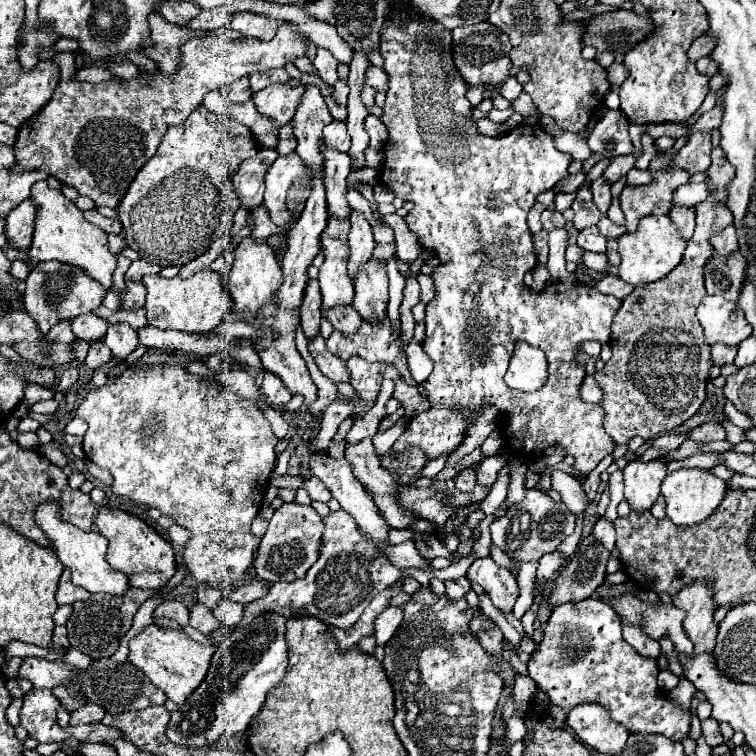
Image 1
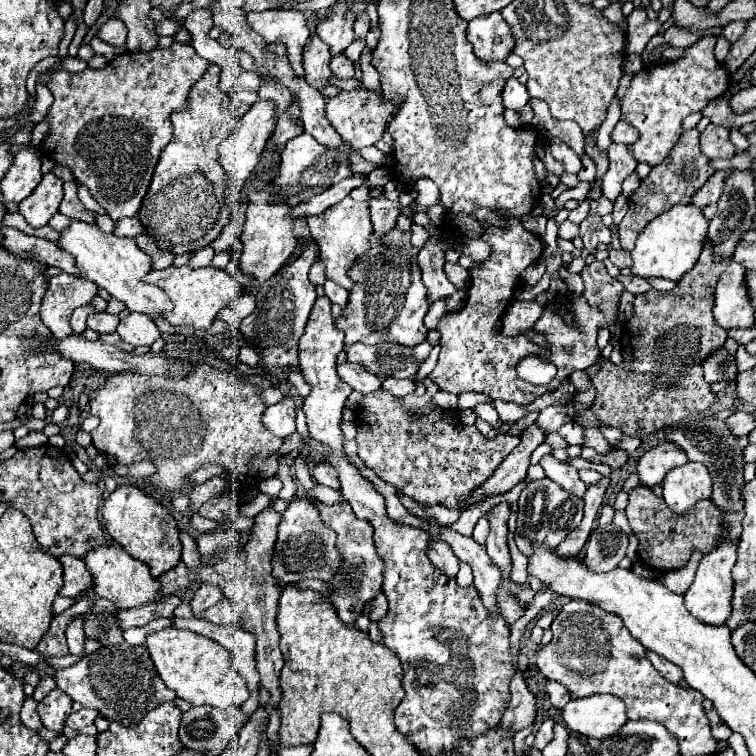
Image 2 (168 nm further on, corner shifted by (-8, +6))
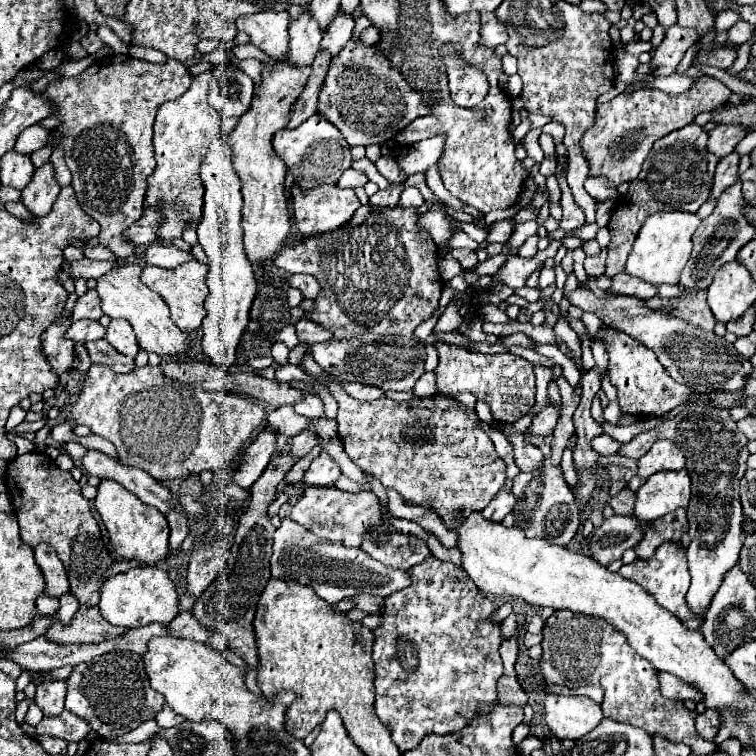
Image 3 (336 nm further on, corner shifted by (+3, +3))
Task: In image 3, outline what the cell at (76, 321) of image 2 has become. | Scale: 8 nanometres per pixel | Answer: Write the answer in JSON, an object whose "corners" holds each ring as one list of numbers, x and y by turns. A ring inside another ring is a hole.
{"corners":[[91,289,83,297,77,299,71,321,79,321,79,319,99,319,101,315,103,315,103,311,99,307,99,295,97,295,95,289]]}

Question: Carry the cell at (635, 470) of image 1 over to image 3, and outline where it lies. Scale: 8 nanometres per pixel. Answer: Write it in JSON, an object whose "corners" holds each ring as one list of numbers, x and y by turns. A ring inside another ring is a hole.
{"corners":[[655,441,653,447,637,461,639,469,637,475,645,481,657,471,667,469,683,469,685,467,685,455,673,441]]}

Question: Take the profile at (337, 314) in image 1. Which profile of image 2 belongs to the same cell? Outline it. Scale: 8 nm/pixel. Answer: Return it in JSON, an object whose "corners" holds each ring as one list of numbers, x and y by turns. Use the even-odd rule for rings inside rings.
{"corners":[[326,280,326,282,324,282,324,294,328,296,328,300,330,300,332,304,340,304,342,308,344,308,346,302,348,302,348,290,332,284,332,280]]}

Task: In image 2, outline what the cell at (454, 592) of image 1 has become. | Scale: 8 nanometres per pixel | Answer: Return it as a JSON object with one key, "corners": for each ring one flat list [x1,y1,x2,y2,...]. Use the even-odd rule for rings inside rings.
{"corners":[[430,540,428,556,446,576,456,576,460,560,454,556,452,548,448,548,444,540]]}

